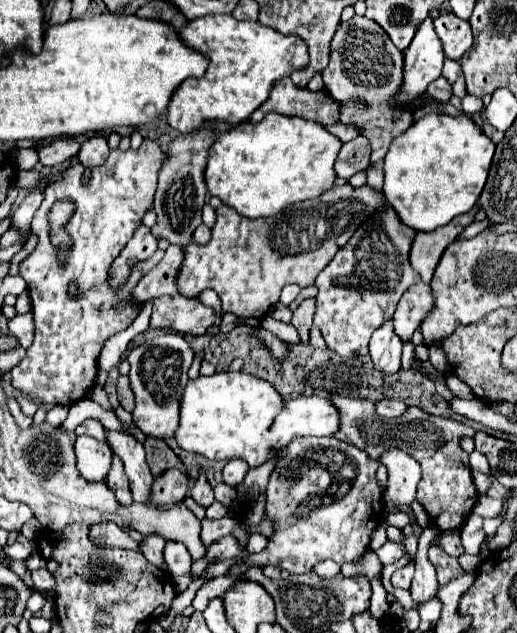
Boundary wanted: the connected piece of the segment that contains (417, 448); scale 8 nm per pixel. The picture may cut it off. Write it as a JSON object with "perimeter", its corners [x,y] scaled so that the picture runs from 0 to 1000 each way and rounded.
{"perimeter":[[[646,624],[642,637],[658,649],[658,681],[650,684],[654,694],[708,712],[720,725],[735,725],[735,719],[754,706],[770,706],[793,716],[812,731],[816,757],[809,763],[805,788],[824,804],[836,826],[847,833],[851,864],[867,877],[890,880],[897,867],[886,839],[925,791],[925,776],[917,769],[905,735],[905,716],[897,716],[890,697],[897,690],[913,690],[921,681],[874,662],[828,656],[809,643],[789,643],[785,656],[774,656],[770,662],[743,662],[720,649],[723,637],[712,630],[677,630],[665,624]]]}

